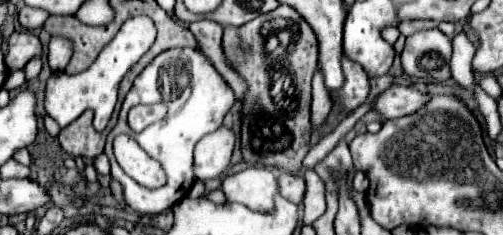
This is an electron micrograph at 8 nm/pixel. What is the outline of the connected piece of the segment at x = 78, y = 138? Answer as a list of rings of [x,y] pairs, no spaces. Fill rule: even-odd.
[[[116,108],[114,118],[110,122],[110,126],[104,132],[96,132],[92,122],[90,122],[90,114],[82,114],[78,120],[74,120],[70,126],[62,128],[58,140],[60,146],[66,154],[70,154],[72,158],[82,156],[82,158],[96,158],[98,154],[104,152],[104,142],[108,132],[112,130],[112,126],[116,124],[116,114],[120,108]]]

